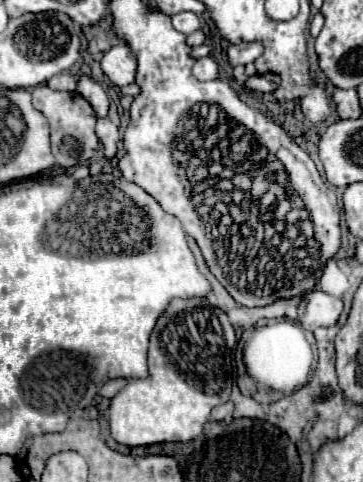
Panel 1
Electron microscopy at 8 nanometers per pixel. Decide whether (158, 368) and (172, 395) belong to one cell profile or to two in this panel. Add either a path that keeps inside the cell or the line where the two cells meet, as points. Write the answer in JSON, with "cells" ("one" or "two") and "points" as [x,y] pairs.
{"cells":"one","points":[[162,382]]}

